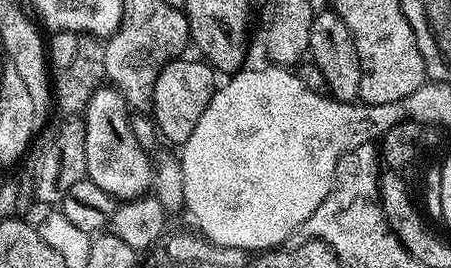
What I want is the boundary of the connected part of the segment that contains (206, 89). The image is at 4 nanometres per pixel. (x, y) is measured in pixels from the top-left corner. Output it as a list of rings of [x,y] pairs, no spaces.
[[[188,58],[172,59],[160,70],[158,79],[154,81],[150,115],[159,131],[159,138],[165,144],[183,145],[186,142],[190,133],[194,133],[194,125],[198,125],[198,117],[206,113],[206,105],[210,105],[212,94],[218,86],[217,72],[207,62]]]

